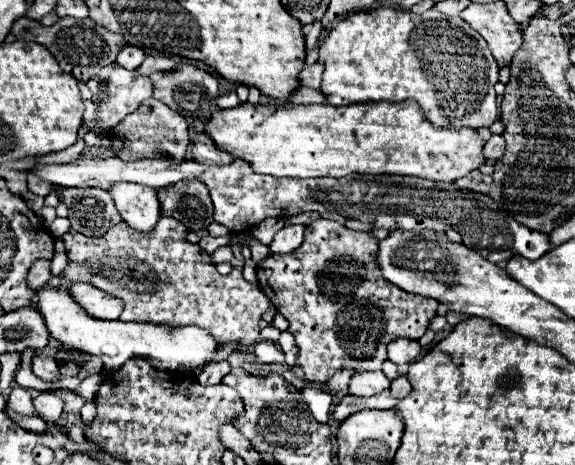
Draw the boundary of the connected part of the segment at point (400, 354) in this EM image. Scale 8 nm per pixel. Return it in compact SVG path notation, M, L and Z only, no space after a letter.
M397 338L389 344L389 360L393 364L409 364L421 356L421 344L409 338Z

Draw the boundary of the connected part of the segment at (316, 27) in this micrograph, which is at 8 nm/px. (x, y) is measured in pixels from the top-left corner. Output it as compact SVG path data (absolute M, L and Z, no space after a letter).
M313 22L313 24L307 24L307 26L303 26L305 40L307 40L307 48L313 48L313 46L317 46L317 42L319 42L319 36L321 36L321 30L323 30L321 22Z

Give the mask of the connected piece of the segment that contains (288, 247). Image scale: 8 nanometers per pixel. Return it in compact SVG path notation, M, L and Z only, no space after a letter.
M299 224L281 228L269 246L271 254L287 254L299 248L303 242L303 232L305 232L305 226L299 226Z

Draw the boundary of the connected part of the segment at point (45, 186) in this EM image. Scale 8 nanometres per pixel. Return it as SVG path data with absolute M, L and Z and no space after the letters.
M27 174L27 188L29 188L29 192L33 192L37 196L43 196L43 198L53 192L53 184L47 182L47 180L41 180L35 174Z

